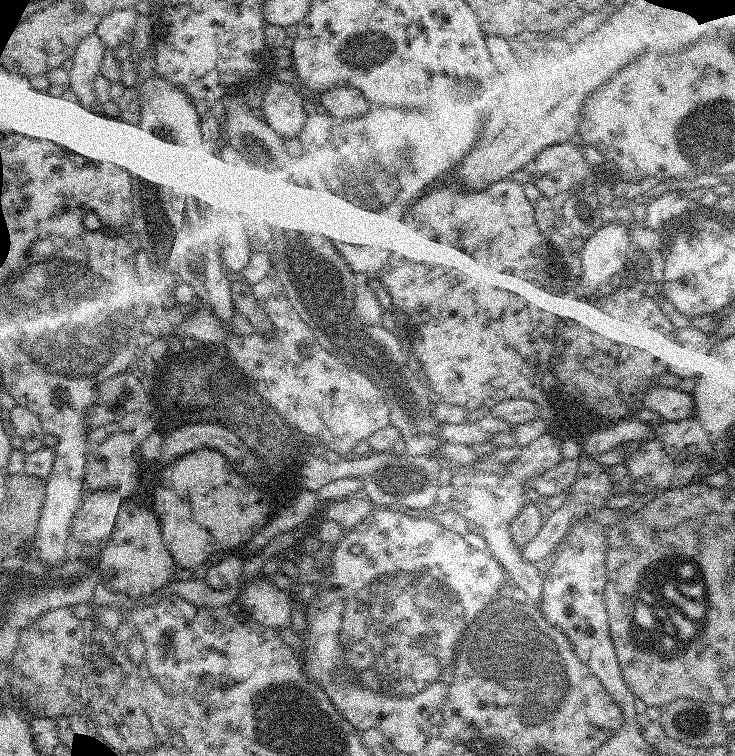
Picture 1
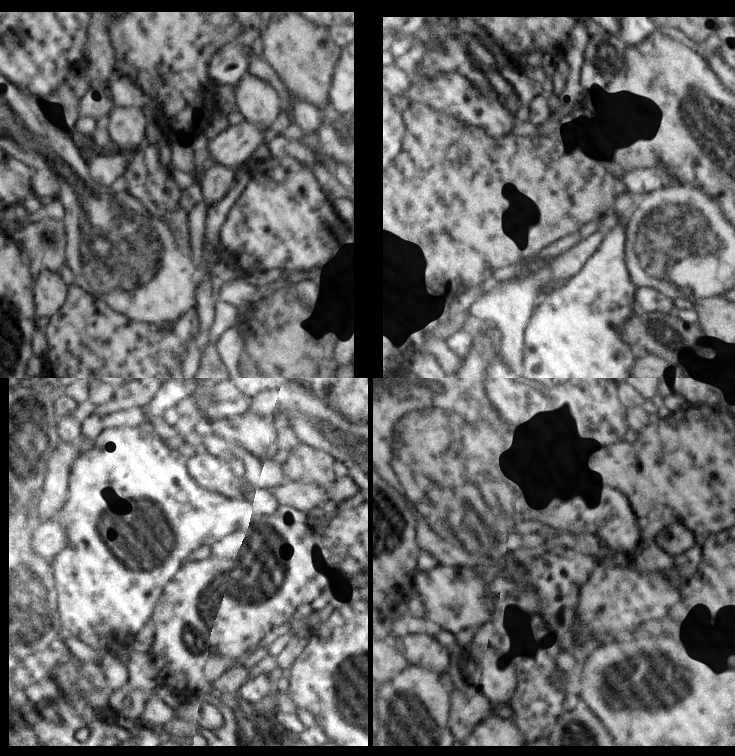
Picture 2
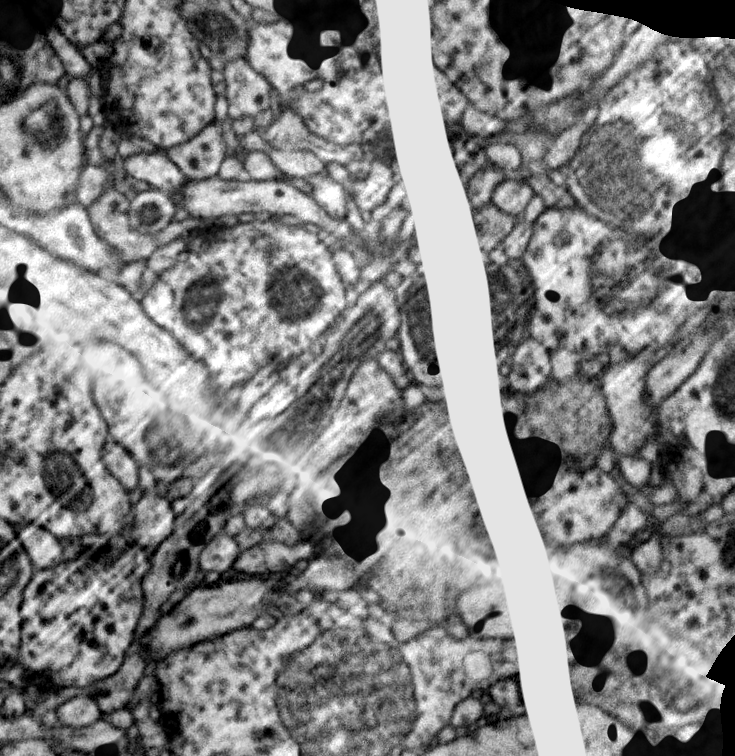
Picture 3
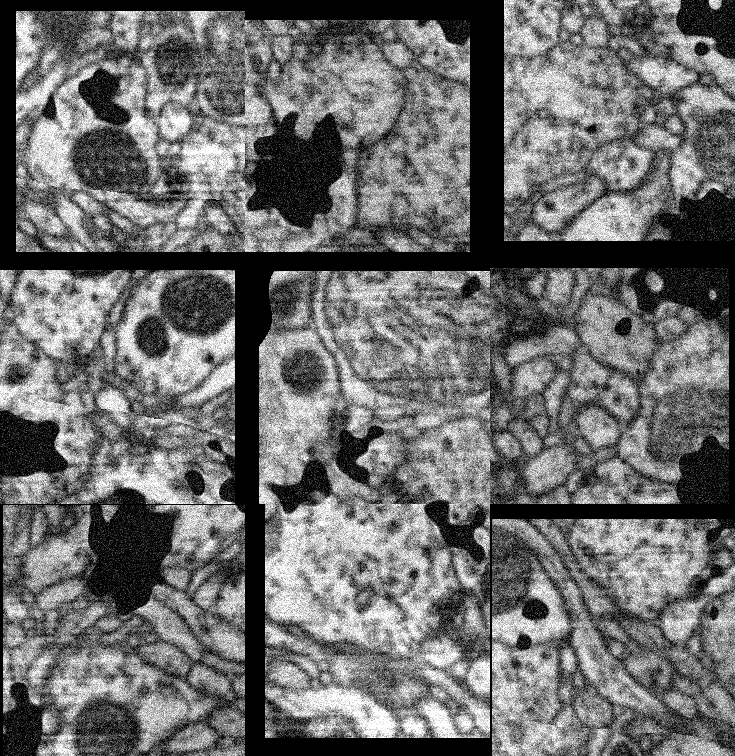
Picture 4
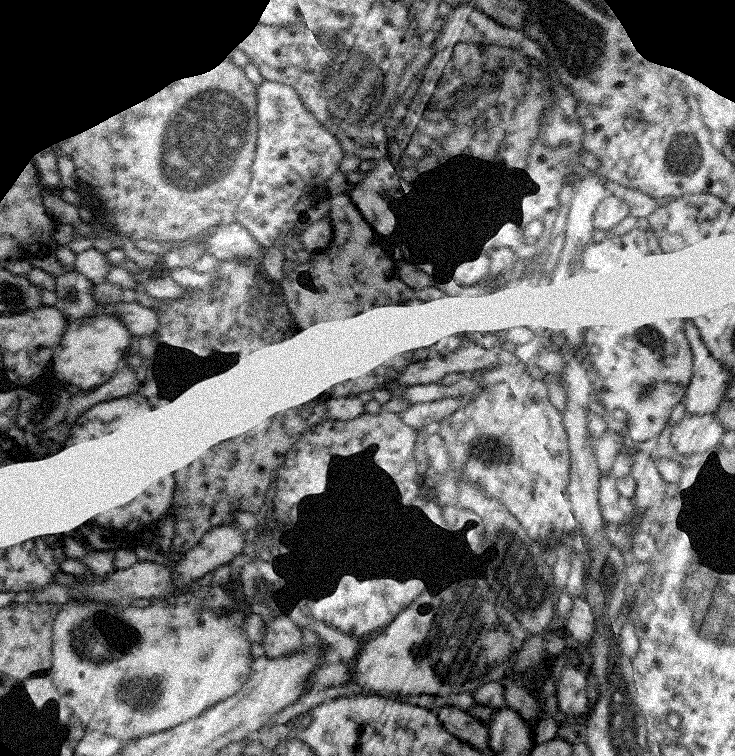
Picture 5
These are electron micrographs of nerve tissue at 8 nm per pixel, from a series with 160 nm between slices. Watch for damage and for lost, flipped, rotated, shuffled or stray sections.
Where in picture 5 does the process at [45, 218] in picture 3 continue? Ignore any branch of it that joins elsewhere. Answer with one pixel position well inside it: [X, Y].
[94, 745]

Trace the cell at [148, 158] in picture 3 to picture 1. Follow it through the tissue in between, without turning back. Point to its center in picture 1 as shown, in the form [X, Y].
[672, 205]

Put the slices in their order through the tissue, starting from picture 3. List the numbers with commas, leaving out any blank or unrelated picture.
3, 1, 5, 4, 2

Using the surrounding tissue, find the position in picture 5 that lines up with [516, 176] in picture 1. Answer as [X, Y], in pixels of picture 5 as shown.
[309, 621]

